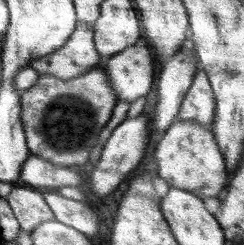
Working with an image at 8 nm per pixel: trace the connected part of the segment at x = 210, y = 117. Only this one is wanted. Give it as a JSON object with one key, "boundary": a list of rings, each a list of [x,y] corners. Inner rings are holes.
{"boundary":[[[201,69],[195,72],[192,84],[182,101],[180,112],[181,120],[194,120],[208,128],[212,127],[216,108],[211,84],[207,74]]]}

